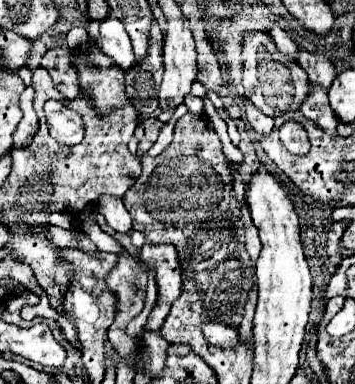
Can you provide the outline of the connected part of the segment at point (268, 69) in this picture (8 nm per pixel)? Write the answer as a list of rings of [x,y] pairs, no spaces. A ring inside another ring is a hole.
[[[247,31],[243,33],[243,87],[245,97],[253,101],[253,105],[265,115],[277,117],[285,111],[299,109],[301,101],[309,93],[309,81],[305,79],[305,69],[299,63],[289,61],[285,53],[281,53],[267,31]]]

